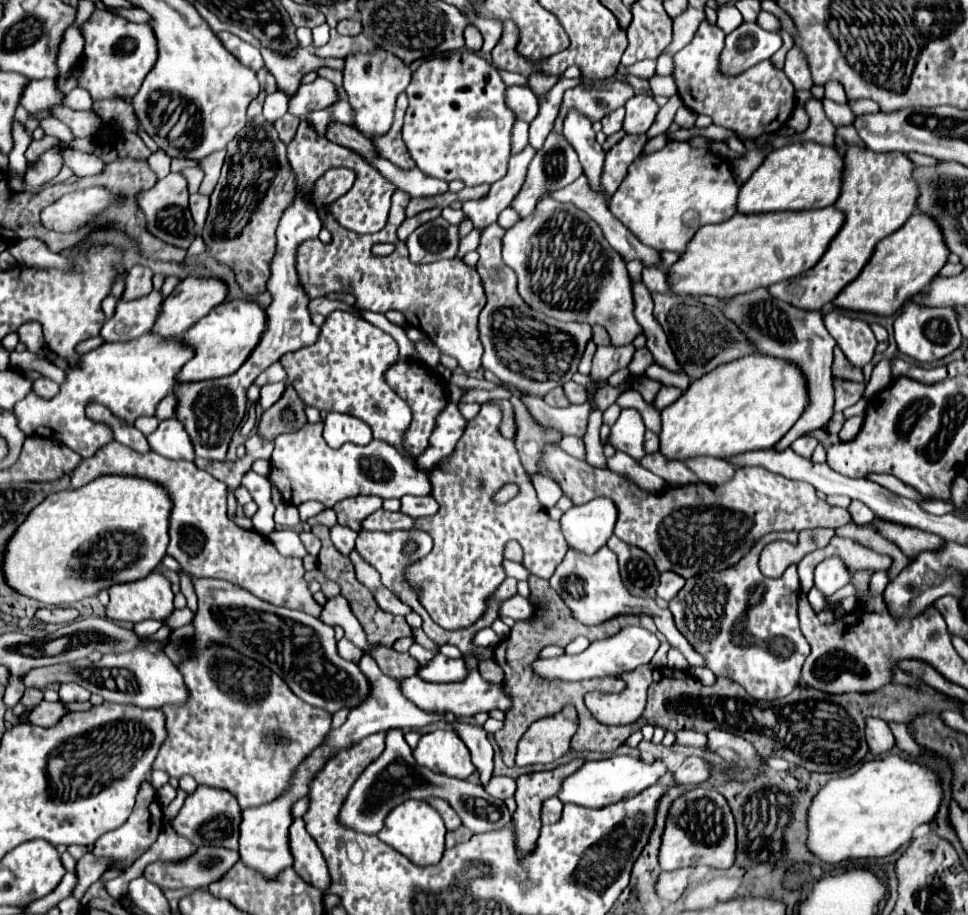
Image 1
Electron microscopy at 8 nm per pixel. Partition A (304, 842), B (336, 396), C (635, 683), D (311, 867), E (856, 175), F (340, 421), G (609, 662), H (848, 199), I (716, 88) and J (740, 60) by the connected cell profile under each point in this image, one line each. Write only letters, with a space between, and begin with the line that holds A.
A D
B
C
E H
F
G
I
J

